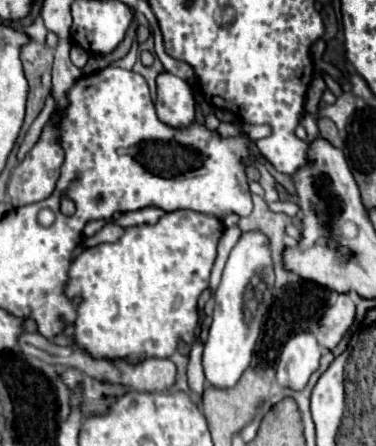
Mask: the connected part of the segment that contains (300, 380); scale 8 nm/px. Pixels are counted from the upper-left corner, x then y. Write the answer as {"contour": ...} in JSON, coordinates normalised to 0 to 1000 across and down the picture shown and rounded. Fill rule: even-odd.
{"contour":[[[803,742],[771,756],[745,791],[734,854],[755,868],[798,877],[819,859],[819,845],[846,827],[851,800],[856,787],[830,747]]]}

